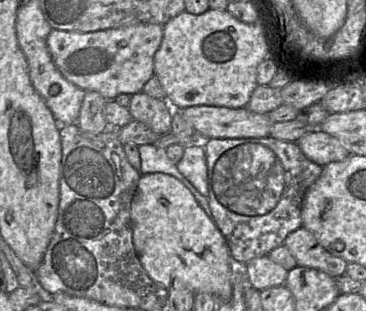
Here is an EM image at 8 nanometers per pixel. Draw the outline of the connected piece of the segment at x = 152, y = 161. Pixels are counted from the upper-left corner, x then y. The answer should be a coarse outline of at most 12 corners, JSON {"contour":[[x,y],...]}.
{"contour":[[138,146],[140,174],[164,173],[178,179],[212,219],[208,198],[177,170],[166,150]]}

